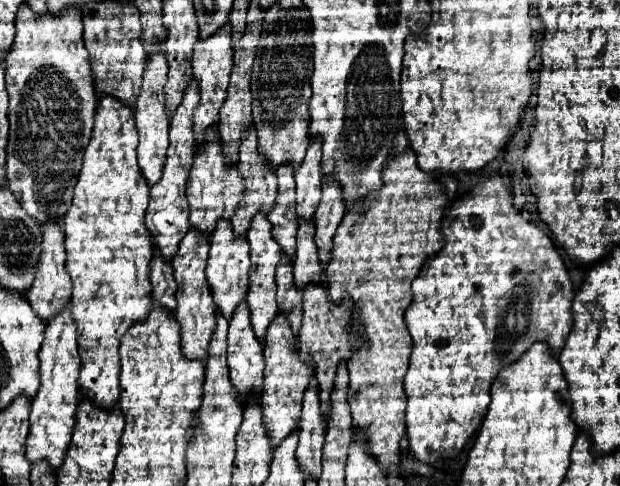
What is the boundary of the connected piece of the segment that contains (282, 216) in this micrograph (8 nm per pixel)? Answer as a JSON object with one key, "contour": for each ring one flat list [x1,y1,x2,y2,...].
{"contour":[[279,166,277,170,279,190,277,204,269,212,269,222,273,222,273,238,281,242,283,252,289,260,295,256,295,236,297,236,297,218,295,218,295,178,291,166]]}

